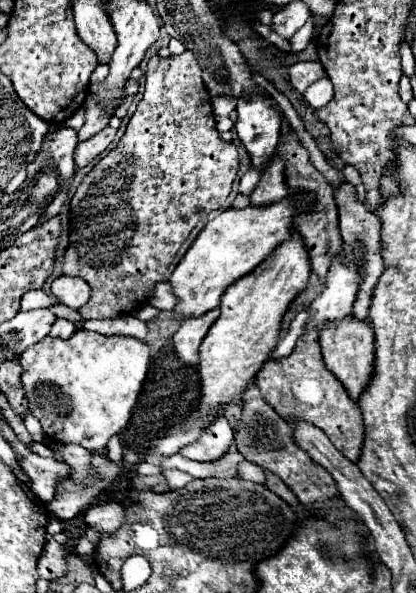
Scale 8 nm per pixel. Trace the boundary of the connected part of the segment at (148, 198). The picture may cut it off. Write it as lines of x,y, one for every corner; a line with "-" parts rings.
184,51
182,55
176,57
168,57
162,59
158,55
154,55
148,61
148,71
146,71
146,89
144,89
144,97
138,103
124,137
120,139
120,143
100,161
94,165
94,169
82,179
82,183
78,185
72,201
70,201
70,245
68,251
64,255
64,265
62,271
64,275
70,277
82,277
90,287
92,287
92,295
88,299
88,303
80,309
82,317
90,317
90,319
112,319
118,315
126,315
130,311
134,311
136,307
142,307
148,303
148,295
152,293
154,285
158,281
164,281
168,277
168,265
172,263
172,257
176,255
176,251
180,249
180,245
186,241
186,237
190,235
190,231
196,227
196,223
200,219
204,219
204,213
200,211
200,207
222,207
222,203
226,201
226,197
230,195
230,187
232,181
238,173
238,149
232,143
224,143
218,137
218,129
214,123
214,115
212,115
212,105
210,105
210,95
202,83
202,71
198,67
198,61
194,57
192,51

